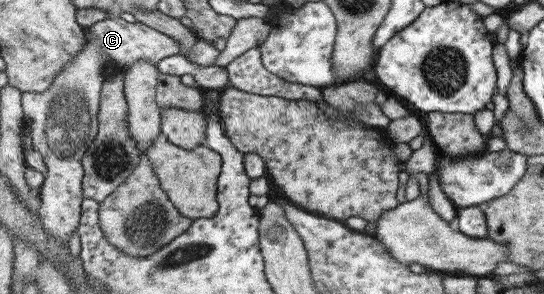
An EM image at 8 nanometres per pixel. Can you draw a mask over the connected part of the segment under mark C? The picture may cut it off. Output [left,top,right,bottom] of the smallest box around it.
[20,17,179,245]

